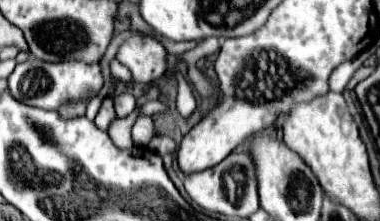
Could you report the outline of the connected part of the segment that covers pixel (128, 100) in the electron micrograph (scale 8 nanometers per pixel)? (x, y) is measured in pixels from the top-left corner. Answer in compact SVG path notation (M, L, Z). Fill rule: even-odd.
M121 93L113 101L115 101L115 113L117 113L117 117L127 117L135 109L135 97L131 93Z

